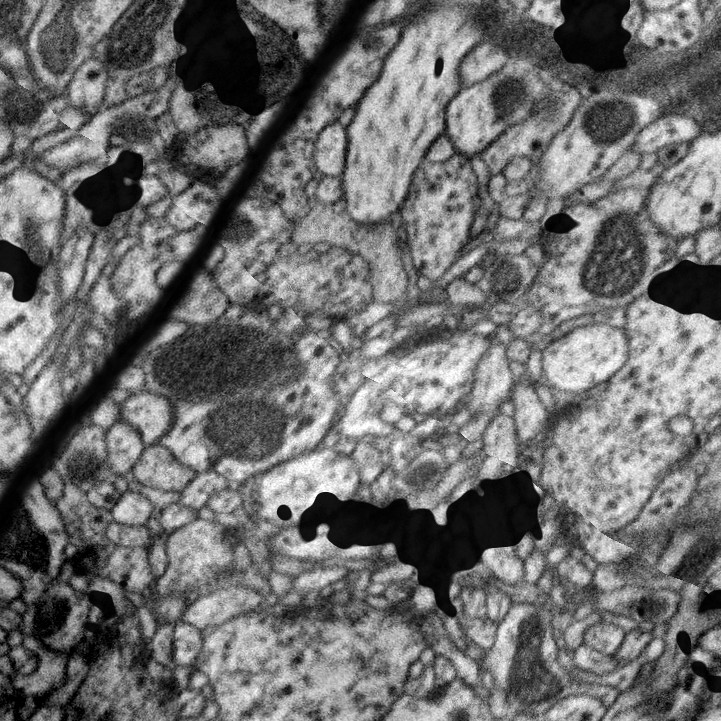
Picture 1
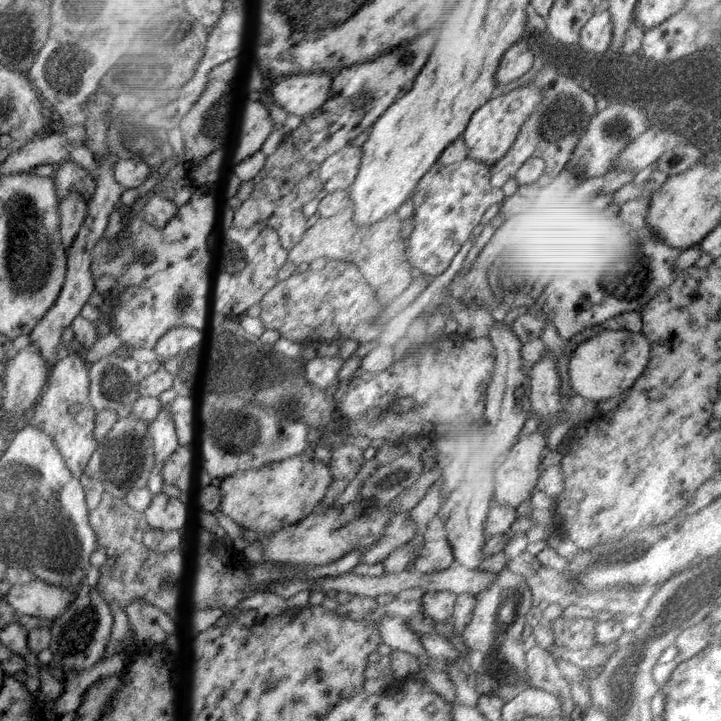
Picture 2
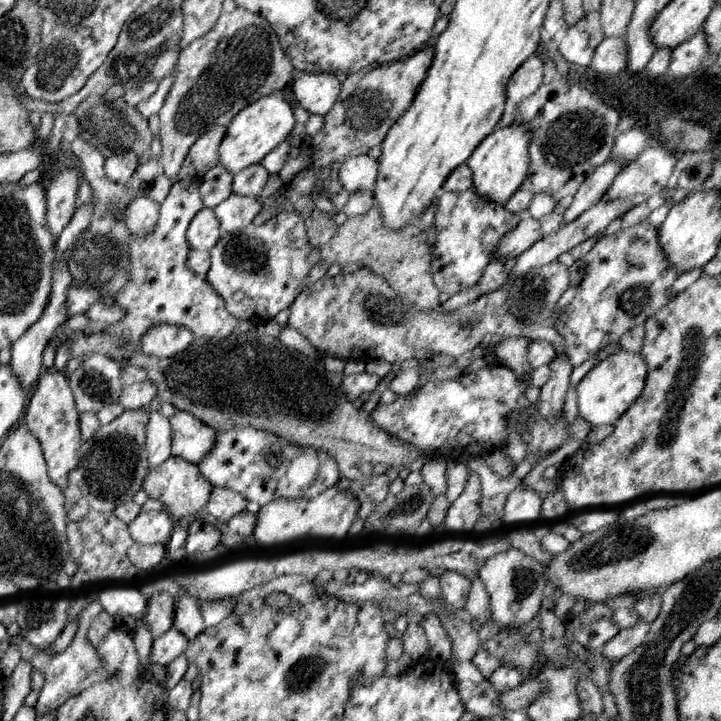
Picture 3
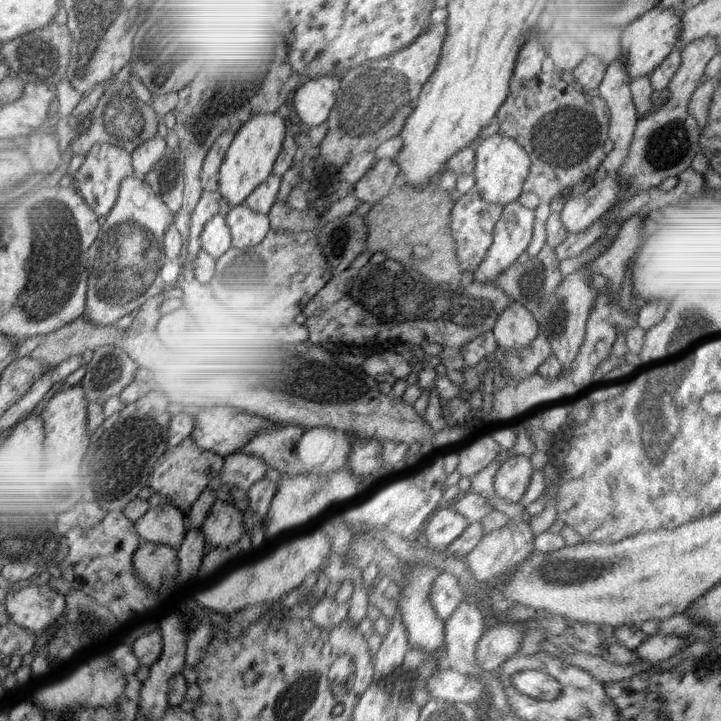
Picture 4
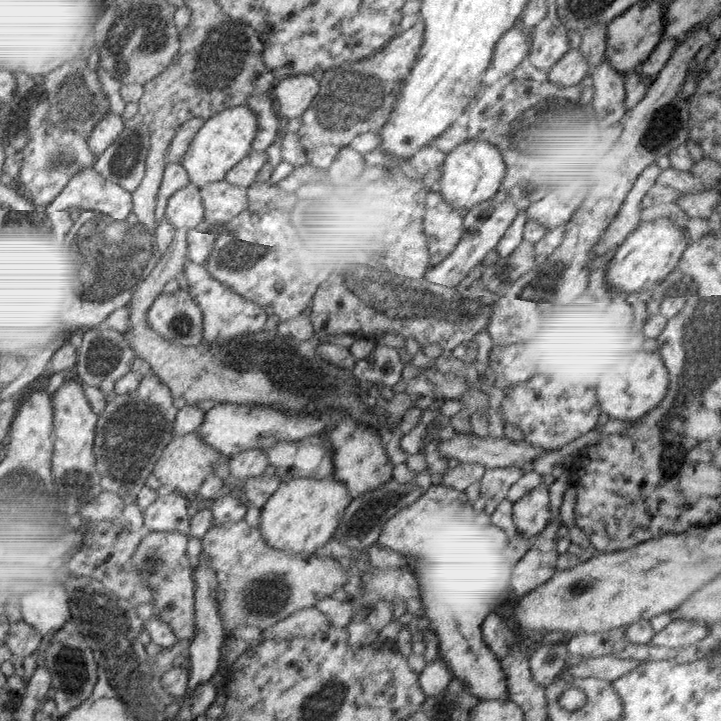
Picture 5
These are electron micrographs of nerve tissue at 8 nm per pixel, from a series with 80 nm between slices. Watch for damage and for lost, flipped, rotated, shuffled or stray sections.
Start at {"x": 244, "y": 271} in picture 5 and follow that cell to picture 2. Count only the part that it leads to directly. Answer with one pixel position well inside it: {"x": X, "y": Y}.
{"x": 232, "y": 271}

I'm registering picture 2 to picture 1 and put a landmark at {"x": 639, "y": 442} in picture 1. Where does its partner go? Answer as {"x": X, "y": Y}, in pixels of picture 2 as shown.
{"x": 673, "y": 445}

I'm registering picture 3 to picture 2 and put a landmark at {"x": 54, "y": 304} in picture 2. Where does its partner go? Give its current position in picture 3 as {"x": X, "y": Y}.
{"x": 36, "y": 314}

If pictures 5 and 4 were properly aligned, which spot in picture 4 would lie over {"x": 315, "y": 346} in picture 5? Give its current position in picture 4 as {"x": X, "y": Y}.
{"x": 312, "y": 353}

